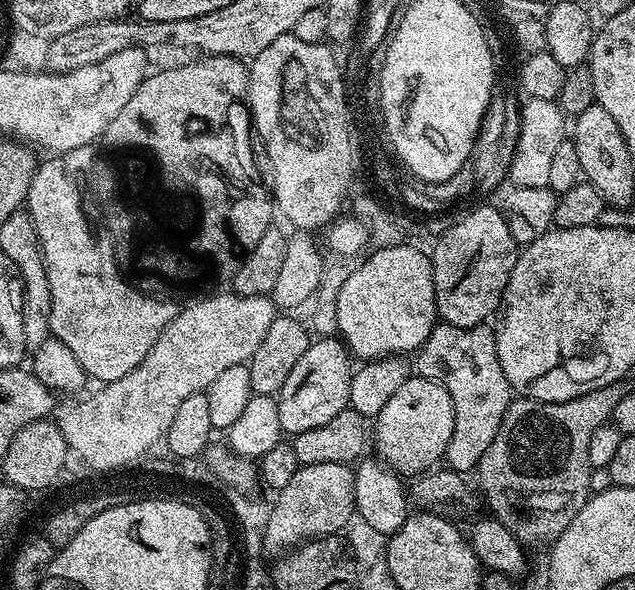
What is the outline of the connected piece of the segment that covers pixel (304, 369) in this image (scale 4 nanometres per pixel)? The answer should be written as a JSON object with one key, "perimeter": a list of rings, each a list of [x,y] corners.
{"perimeter":[[[317,337],[310,342],[307,353],[299,357],[283,389],[275,396],[279,405],[279,425],[286,436],[303,433],[303,429],[316,429],[331,421],[335,413],[349,407],[349,390],[353,380],[349,359],[350,352],[340,338]]]}

